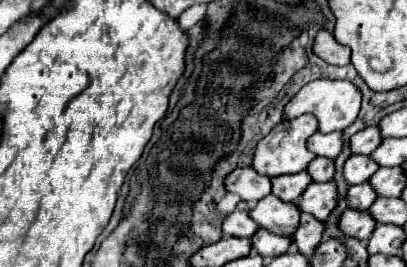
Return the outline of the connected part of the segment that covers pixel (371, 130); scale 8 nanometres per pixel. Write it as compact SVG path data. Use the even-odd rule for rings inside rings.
M366 127L362 131L358 131L352 139L350 139L350 147L352 153L360 153L360 155L370 155L370 151L374 151L378 145L382 143L382 133L378 127Z

